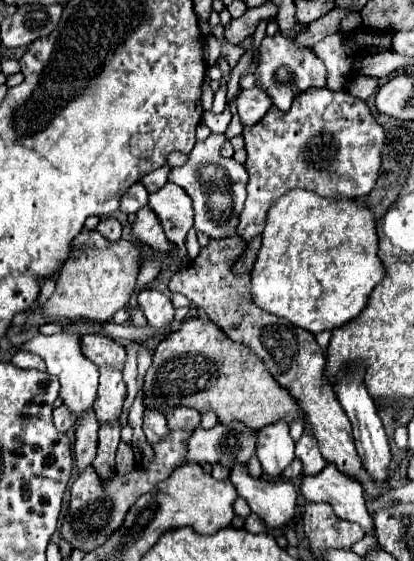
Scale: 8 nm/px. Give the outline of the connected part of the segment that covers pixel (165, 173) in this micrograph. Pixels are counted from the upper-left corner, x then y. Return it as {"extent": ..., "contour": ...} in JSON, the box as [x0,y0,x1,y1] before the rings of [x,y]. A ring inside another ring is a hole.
{"extent":[142,166,170,192],"contour":[[[162,166],[158,170],[152,170],[150,174],[146,174],[146,178],[142,178],[142,184],[148,188],[148,192],[158,192],[166,182],[168,182],[168,176],[170,176],[170,166]]]}

